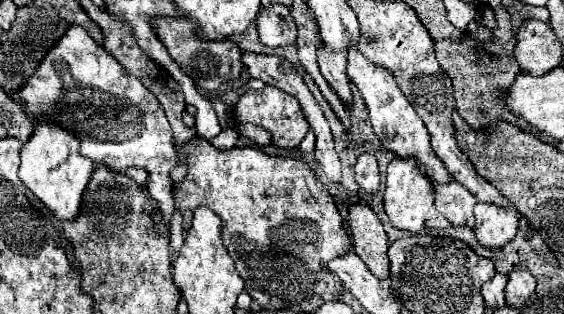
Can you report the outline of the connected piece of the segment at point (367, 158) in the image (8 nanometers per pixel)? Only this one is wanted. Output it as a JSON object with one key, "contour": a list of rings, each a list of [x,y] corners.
{"contour":[[[364,153],[356,163],[356,183],[364,193],[376,193],[380,187],[380,171],[376,157],[372,153]]]}

